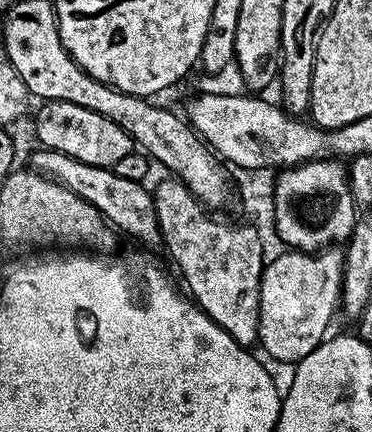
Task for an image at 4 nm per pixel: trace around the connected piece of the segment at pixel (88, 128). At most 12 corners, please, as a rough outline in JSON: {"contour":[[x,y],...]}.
{"contour":[[46,101],[32,118],[38,146],[112,169],[134,152],[119,123]]}

